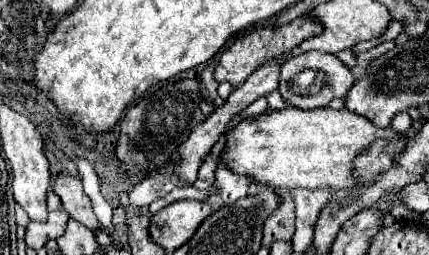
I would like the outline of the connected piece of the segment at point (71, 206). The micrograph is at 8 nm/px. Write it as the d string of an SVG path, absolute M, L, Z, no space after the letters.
M59 175L59 177L55 179L53 191L61 197L63 209L71 215L71 219L79 221L81 225L85 225L85 227L91 229L91 231L99 231L99 229L101 229L101 223L99 223L99 219L97 219L95 213L93 213L93 203L91 203L91 199L85 195L83 185L81 185L79 179Z

